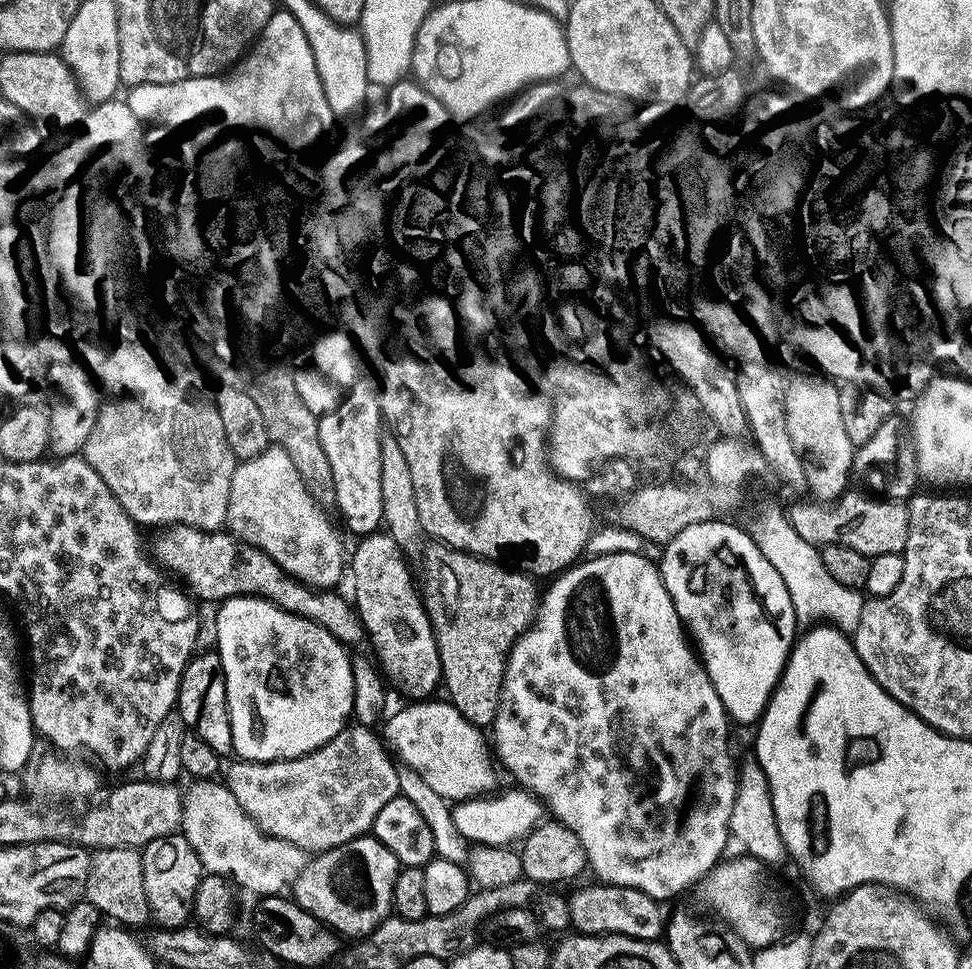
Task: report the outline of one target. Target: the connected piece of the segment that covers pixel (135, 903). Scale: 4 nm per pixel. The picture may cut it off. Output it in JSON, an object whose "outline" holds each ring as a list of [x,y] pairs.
{"outline":[[[135,848],[102,849],[92,856],[92,869],[88,875],[87,903],[100,911],[101,917],[110,919],[128,930],[144,928],[153,923],[152,908],[146,896],[146,874],[143,855]]]}

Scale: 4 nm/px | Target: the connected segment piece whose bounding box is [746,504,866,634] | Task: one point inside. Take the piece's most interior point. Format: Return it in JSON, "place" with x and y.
{"place":[817,598]}

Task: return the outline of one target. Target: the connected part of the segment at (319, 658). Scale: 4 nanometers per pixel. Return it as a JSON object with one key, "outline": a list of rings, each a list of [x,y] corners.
{"outline":[[[237,596],[235,600],[226,600],[219,605],[220,613],[216,616],[216,644],[222,666],[226,670],[226,690],[228,691],[228,705],[230,706],[230,718],[234,726],[235,755],[241,761],[250,763],[278,763],[280,760],[301,759],[312,752],[326,747],[332,740],[349,727],[353,719],[356,706],[355,686],[358,683],[356,672],[352,669],[352,660],[348,657],[349,649],[335,640],[328,631],[314,622],[304,620],[301,616],[295,616],[284,612],[278,606],[274,606],[269,600],[258,600],[250,596]]]}

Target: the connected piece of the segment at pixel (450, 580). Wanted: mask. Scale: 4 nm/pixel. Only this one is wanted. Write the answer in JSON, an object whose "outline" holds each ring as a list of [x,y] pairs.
{"outline":[[[439,542],[429,543],[423,549],[419,564],[418,584],[422,589],[424,610],[438,642],[444,671],[443,687],[448,687],[448,692],[452,695],[449,696],[450,702],[468,722],[481,730],[491,729],[500,709],[508,659],[514,646],[528,633],[528,629],[535,625],[540,610],[542,588],[536,585],[539,583],[531,575],[523,571],[511,572],[508,569],[511,567],[503,563],[481,560],[479,556],[469,556],[466,552],[456,552]]]}

